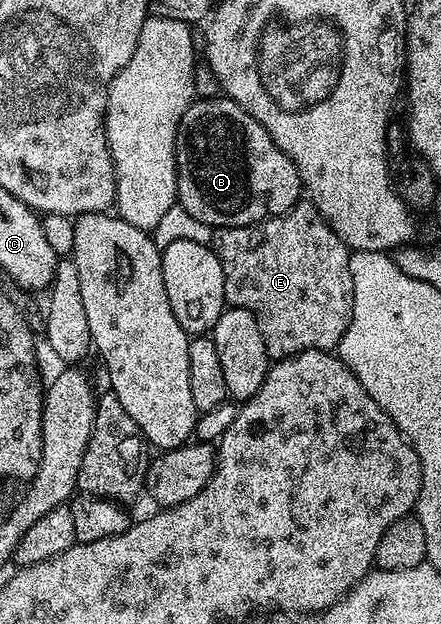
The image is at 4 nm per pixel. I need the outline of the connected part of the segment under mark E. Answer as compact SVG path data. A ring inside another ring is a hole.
M302 198L289 212L283 212L281 216L269 216L259 224L244 224L240 228L215 229L214 251L224 271L225 301L233 308L245 308L250 310L250 314L254 314L254 318L258 322L258 330L262 330L264 335L266 350L273 361L282 360L285 356L296 356L311 348L319 352L326 352L339 345L348 329L354 306L354 278L350 278L350 249L342 242L342 238L338 238L338 234L334 234L332 227L324 221L324 216L312 205L311 200Z

